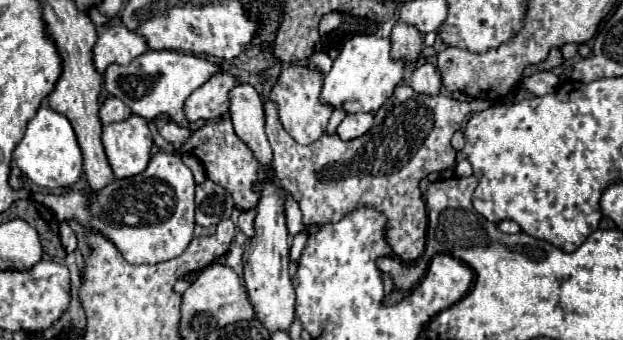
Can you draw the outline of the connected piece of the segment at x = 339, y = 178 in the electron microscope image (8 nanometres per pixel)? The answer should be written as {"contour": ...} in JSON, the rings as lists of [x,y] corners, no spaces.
{"contour":[[[408,84],[396,86],[394,94],[386,100],[386,104],[374,114],[374,126],[360,138],[354,140],[340,140],[336,134],[322,134],[316,142],[302,146],[294,142],[286,130],[282,128],[276,106],[266,102],[266,136],[270,140],[274,152],[274,170],[278,184],[290,192],[302,210],[302,222],[306,226],[314,224],[328,224],[338,222],[346,212],[354,210],[356,206],[374,206],[388,216],[388,242],[396,256],[406,262],[412,262],[422,256],[426,246],[426,228],[428,228],[428,212],[426,204],[420,194],[420,180],[426,178],[430,172],[444,172],[456,160],[456,150],[450,144],[452,134],[462,126],[464,118],[474,110],[484,110],[488,102],[474,100],[474,102],[460,102],[446,94],[418,94]]]}

